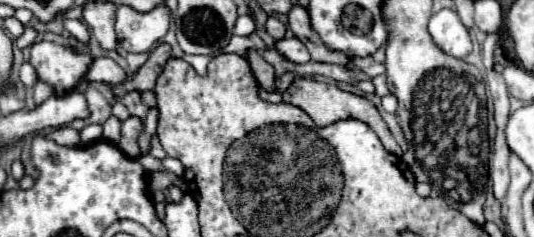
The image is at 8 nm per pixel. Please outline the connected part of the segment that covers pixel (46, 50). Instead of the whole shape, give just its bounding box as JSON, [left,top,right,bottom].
[29,42,93,96]

